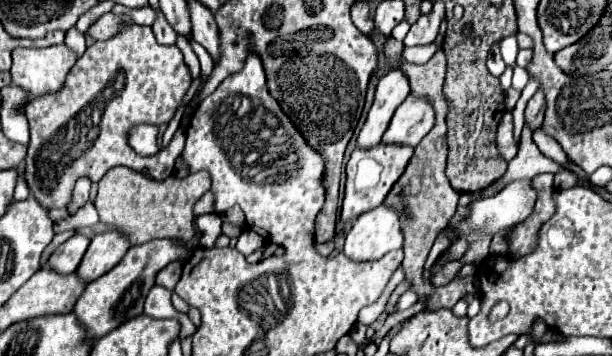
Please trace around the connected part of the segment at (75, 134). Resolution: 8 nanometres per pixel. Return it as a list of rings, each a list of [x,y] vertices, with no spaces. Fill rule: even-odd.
[[[128,25],[116,37],[96,45],[98,47],[94,49],[94,61],[84,61],[74,67],[72,77],[66,77],[64,87],[60,91],[40,95],[28,101],[26,105],[26,117],[30,123],[30,143],[24,179],[34,199],[48,209],[66,207],[68,197],[72,195],[72,189],[80,177],[88,177],[92,183],[98,183],[102,175],[110,169],[110,165],[124,165],[154,181],[164,181],[174,173],[175,161],[184,149],[185,140],[175,142],[175,148],[169,148],[169,152],[161,152],[159,158],[138,157],[126,141],[128,127],[132,127],[132,123],[162,125],[174,117],[178,105],[182,103],[182,97],[186,95],[192,83],[180,49],[158,45],[152,29],[140,25]]]

